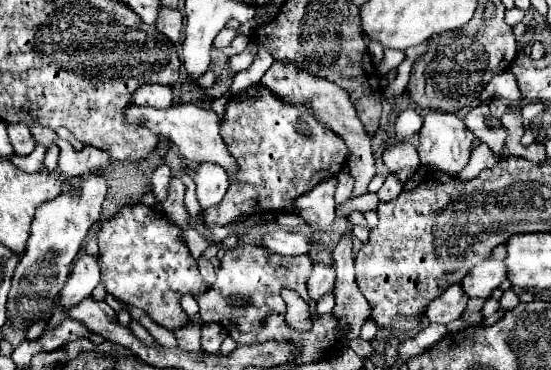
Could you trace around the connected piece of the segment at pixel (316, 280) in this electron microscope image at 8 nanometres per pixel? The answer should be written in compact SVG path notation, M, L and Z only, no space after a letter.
M314 264L312 276L308 280L308 294L310 294L310 298L312 300L320 300L328 292L332 292L334 280L336 280L336 274L334 274L334 270L330 266Z

